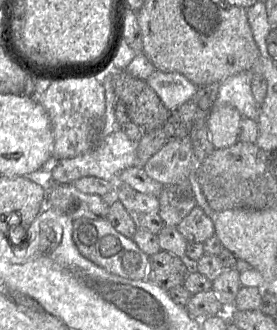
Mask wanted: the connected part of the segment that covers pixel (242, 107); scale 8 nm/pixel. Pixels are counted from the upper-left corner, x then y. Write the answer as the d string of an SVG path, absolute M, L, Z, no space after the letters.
M244 71L224 80L219 85L215 106L230 105L237 109L243 118L257 121L260 105L252 95L252 76L251 71Z

